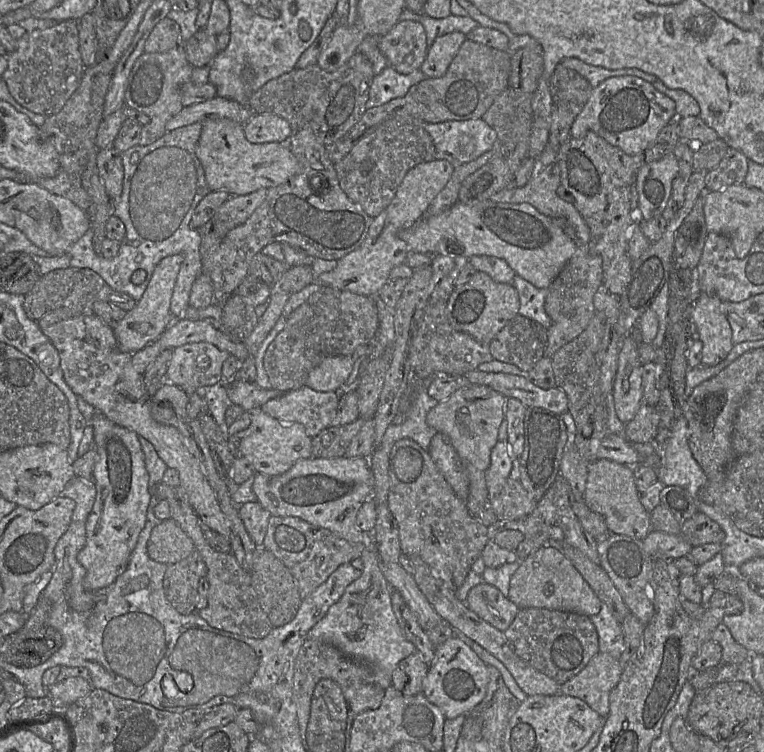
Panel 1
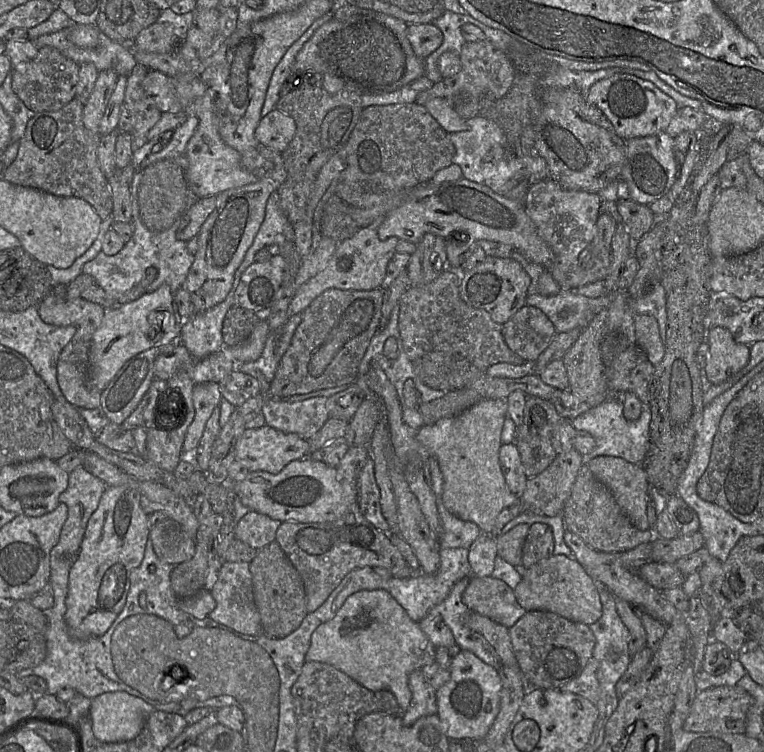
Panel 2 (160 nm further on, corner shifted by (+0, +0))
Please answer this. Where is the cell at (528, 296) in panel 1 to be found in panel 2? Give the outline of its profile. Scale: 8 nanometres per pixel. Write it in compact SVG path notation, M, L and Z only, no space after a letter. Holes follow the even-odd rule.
M515 250L511 258L521 264L531 278L525 305L542 311L553 323L557 333L587 326L595 313L606 308L613 297L604 293L598 298L587 298L576 291L563 290L554 296L542 296L537 292L537 282L540 275L548 270Z

